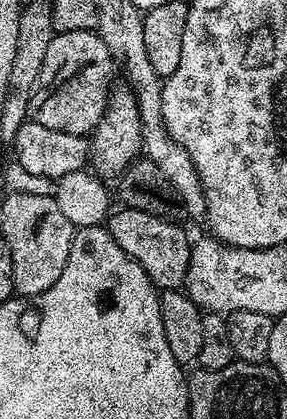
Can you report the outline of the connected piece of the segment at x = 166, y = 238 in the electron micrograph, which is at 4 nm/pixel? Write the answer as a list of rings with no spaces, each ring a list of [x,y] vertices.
[[[126,207],[116,208],[105,222],[109,235],[113,235],[113,243],[117,243],[117,247],[121,247],[125,255],[129,255],[142,267],[145,275],[149,275],[149,279],[159,291],[184,288],[193,241],[192,238],[187,238],[183,227],[174,221],[149,215],[149,211],[137,211]]]

